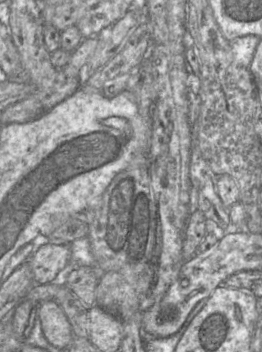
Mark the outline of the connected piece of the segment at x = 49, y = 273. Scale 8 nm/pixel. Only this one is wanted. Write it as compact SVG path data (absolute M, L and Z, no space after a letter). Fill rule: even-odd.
M48 242L35 249L27 260L36 284L52 283L70 262L70 243Z

